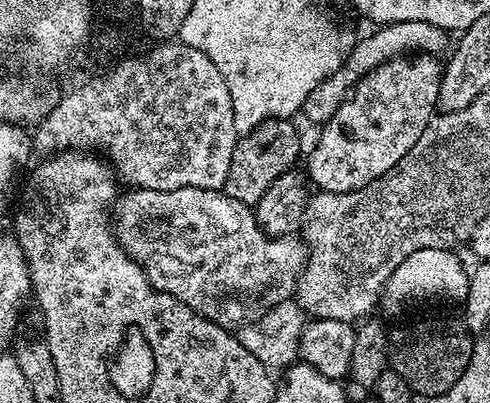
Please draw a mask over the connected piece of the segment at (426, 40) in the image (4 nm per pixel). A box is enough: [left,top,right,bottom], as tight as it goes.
[303,22,446,126]

